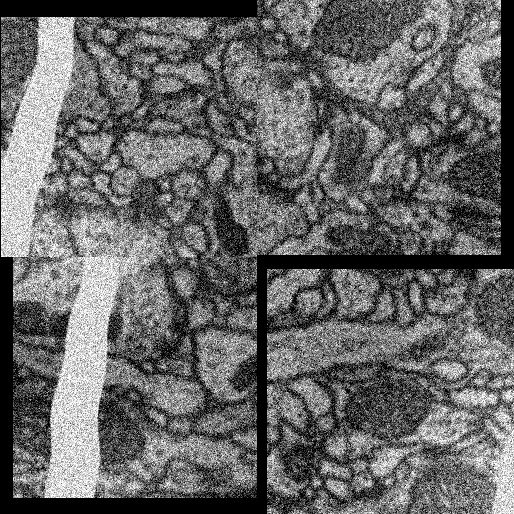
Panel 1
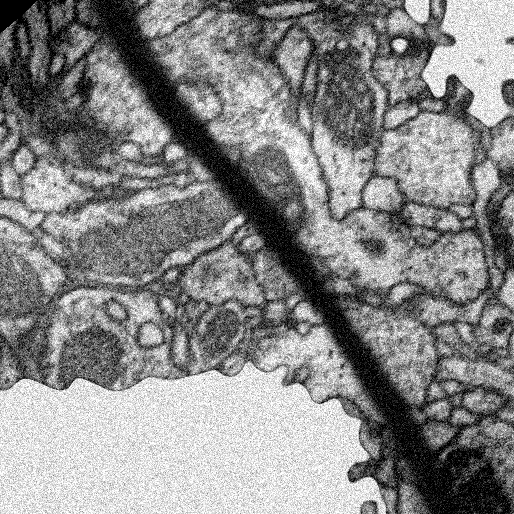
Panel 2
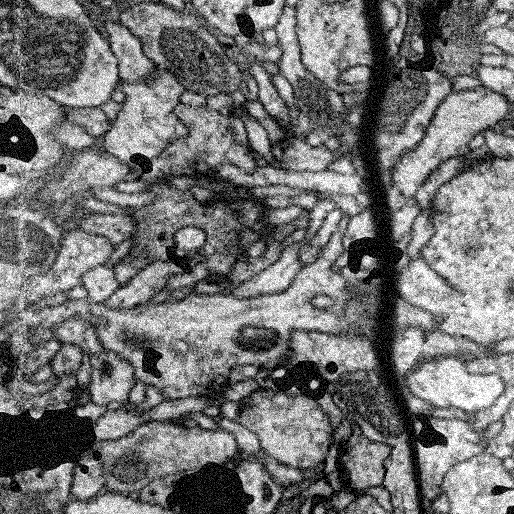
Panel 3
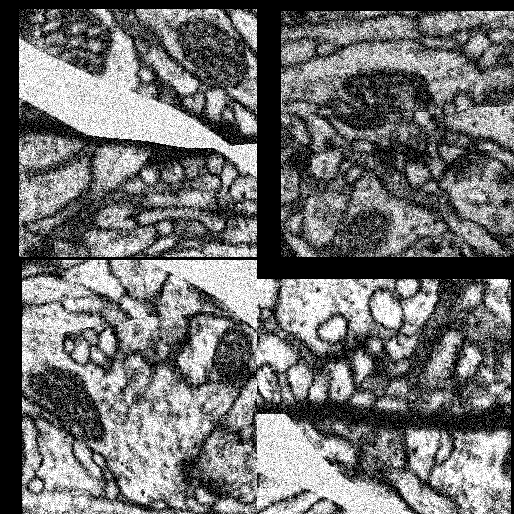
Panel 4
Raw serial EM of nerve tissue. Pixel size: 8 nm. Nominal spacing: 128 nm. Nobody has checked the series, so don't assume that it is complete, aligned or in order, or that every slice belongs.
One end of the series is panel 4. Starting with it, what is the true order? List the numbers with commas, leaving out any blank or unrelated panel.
4, 3, 2, 1

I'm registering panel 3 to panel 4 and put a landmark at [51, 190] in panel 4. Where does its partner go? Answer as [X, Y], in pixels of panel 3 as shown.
[53, 189]

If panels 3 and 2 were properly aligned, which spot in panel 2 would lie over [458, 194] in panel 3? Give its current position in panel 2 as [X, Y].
[162, 142]

